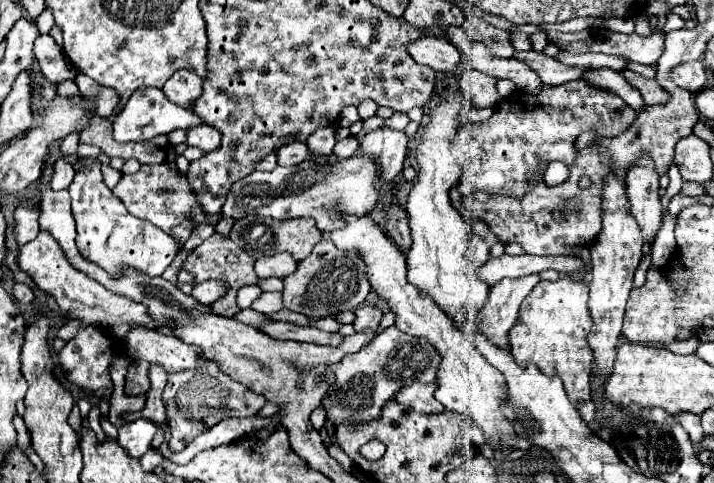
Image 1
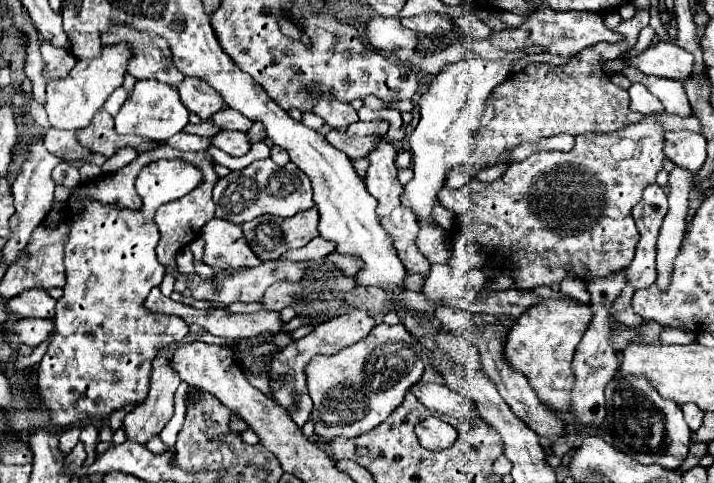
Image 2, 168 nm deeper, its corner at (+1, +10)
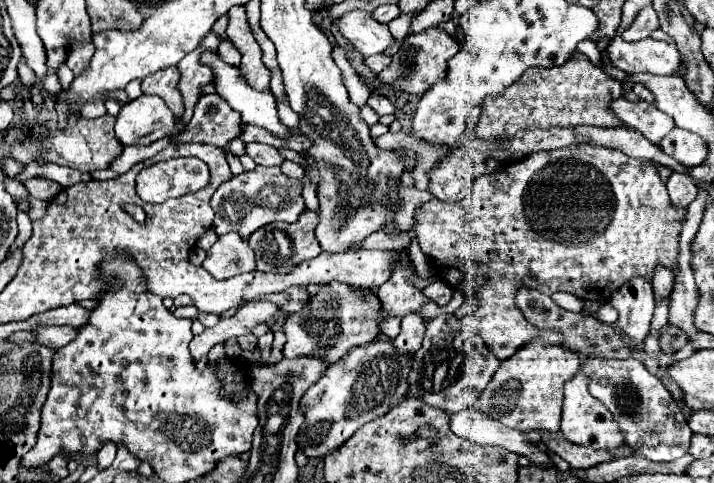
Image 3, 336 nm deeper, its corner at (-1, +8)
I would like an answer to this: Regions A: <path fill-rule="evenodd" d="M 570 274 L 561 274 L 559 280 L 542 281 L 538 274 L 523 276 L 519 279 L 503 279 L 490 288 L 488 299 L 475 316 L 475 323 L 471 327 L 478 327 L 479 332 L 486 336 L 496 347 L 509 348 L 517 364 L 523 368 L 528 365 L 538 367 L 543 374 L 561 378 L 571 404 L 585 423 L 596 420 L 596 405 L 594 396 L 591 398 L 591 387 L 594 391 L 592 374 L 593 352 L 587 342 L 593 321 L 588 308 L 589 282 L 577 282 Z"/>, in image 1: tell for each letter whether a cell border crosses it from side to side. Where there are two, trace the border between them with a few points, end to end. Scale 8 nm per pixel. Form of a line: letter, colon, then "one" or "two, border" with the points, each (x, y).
A: two, border (541, 279), (521, 303), (517, 313), (517, 321), (507, 333), (509, 347)

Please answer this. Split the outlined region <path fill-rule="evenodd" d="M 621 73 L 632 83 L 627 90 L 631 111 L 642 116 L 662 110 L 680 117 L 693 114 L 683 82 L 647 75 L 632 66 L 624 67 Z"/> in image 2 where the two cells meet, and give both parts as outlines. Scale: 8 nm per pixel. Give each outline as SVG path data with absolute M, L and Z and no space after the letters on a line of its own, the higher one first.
M632 66L624 67L621 73L624 73L631 83L645 85L646 89L662 102L665 114L679 115L680 117L689 117L693 114L683 82L647 75Z
M632 83L627 91L631 111L638 112L643 116L663 110L662 102L655 95L652 95L642 83Z

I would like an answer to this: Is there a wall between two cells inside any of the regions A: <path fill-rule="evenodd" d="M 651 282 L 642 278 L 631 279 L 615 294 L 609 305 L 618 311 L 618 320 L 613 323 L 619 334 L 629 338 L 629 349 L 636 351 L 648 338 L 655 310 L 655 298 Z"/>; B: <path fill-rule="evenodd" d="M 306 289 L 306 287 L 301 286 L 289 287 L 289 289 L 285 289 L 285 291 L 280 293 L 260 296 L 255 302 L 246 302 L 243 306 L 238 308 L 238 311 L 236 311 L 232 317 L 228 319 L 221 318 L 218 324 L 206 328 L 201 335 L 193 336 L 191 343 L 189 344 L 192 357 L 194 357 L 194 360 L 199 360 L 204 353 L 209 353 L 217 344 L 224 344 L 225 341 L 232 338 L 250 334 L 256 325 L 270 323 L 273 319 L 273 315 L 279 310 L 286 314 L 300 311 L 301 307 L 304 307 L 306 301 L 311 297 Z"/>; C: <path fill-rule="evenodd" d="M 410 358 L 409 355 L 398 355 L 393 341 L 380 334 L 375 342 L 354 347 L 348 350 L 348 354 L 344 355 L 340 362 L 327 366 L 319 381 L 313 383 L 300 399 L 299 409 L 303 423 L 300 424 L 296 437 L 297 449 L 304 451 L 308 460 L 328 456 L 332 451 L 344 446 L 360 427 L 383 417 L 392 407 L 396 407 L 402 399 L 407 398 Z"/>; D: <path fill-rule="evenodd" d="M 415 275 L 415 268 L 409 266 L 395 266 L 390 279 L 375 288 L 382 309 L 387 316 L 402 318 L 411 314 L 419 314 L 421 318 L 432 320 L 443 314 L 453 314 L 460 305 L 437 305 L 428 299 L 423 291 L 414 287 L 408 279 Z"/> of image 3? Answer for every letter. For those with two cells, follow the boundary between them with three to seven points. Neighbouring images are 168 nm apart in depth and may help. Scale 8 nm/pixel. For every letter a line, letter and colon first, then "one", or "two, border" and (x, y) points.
A: one
B: two, border (255, 302), (268, 300), (273, 302), (278, 310)
C: one
D: one

